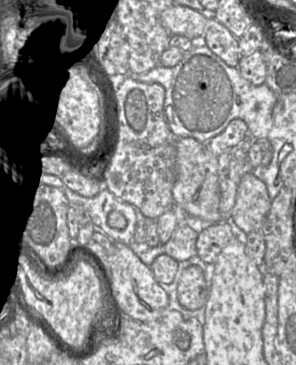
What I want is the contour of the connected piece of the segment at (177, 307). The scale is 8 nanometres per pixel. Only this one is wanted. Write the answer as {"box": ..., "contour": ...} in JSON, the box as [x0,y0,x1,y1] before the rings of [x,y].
{"box":[162,256,213,322],"contour":[[[198,256],[178,264],[175,279],[168,285],[162,285],[169,296],[168,309],[179,312],[184,318],[203,322],[213,264],[204,264]]]}

